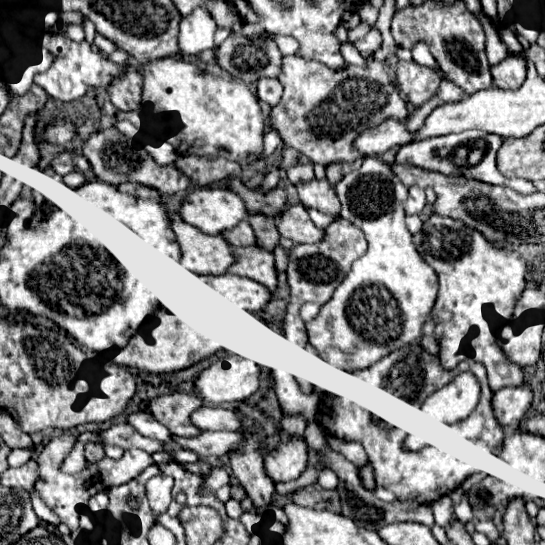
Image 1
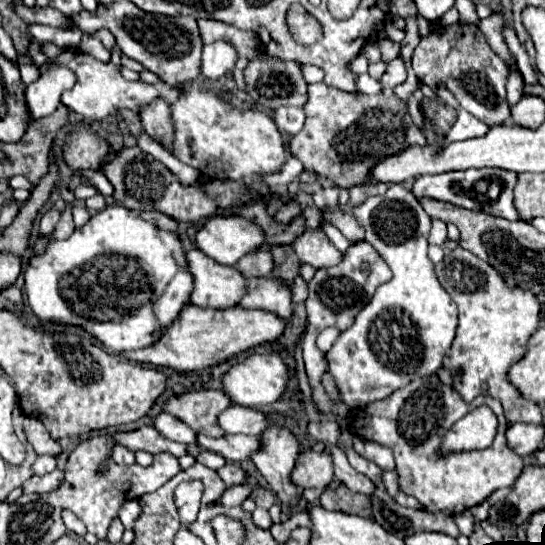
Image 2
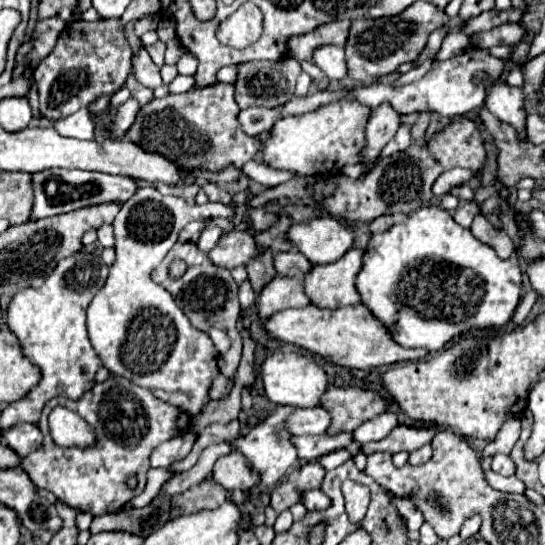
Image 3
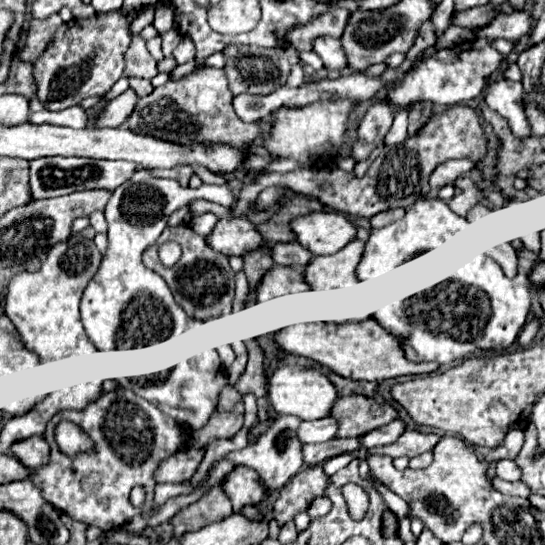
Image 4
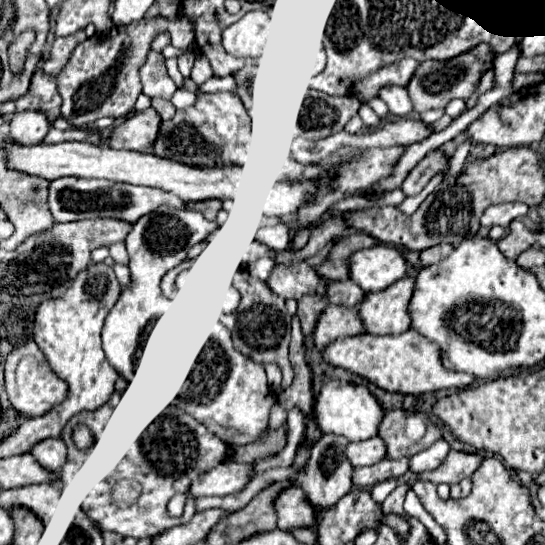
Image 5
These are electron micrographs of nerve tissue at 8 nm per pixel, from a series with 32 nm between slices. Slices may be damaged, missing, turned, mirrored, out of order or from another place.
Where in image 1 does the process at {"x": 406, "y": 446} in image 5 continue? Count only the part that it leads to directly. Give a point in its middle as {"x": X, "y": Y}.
{"x": 173, "y": 411}

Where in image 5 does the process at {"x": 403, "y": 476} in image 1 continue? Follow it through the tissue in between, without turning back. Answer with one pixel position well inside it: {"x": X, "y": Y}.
{"x": 164, "y": 448}

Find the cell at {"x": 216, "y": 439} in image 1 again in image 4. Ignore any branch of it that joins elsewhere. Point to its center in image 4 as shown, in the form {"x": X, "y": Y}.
{"x": 314, "y": 454}

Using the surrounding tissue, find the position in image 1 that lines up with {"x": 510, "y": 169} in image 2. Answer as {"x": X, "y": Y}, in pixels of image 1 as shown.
{"x": 491, "y": 133}

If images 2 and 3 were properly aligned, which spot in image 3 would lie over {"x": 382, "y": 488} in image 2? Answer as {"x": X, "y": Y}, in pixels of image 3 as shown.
{"x": 162, "y": 488}

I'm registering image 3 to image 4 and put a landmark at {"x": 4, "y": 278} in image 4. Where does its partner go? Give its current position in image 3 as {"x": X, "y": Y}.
{"x": 10, "y": 294}

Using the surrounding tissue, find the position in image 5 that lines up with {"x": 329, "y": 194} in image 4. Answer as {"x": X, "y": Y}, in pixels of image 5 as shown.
{"x": 379, "y": 228}

